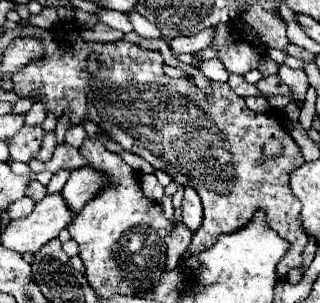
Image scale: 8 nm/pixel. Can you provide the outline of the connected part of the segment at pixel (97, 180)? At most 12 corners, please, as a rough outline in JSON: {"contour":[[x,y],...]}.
{"contour":[[93,167],[73,169],[63,197],[79,213],[101,187],[107,175]]}

